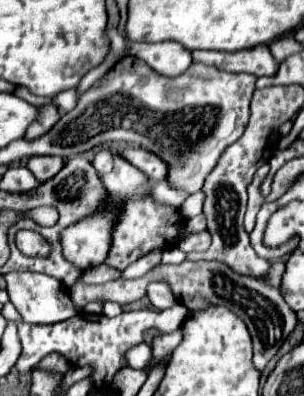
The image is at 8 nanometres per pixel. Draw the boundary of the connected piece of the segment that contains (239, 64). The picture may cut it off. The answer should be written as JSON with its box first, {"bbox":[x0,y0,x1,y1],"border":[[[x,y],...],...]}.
{"bbox":[192,47,280,77],"border":[[[256,47],[256,51],[236,51],[236,53],[194,51],[192,57],[194,57],[194,61],[214,65],[222,71],[250,73],[250,75],[256,75],[256,77],[262,77],[262,75],[274,77],[280,69],[280,63],[272,57],[270,47]]]}

